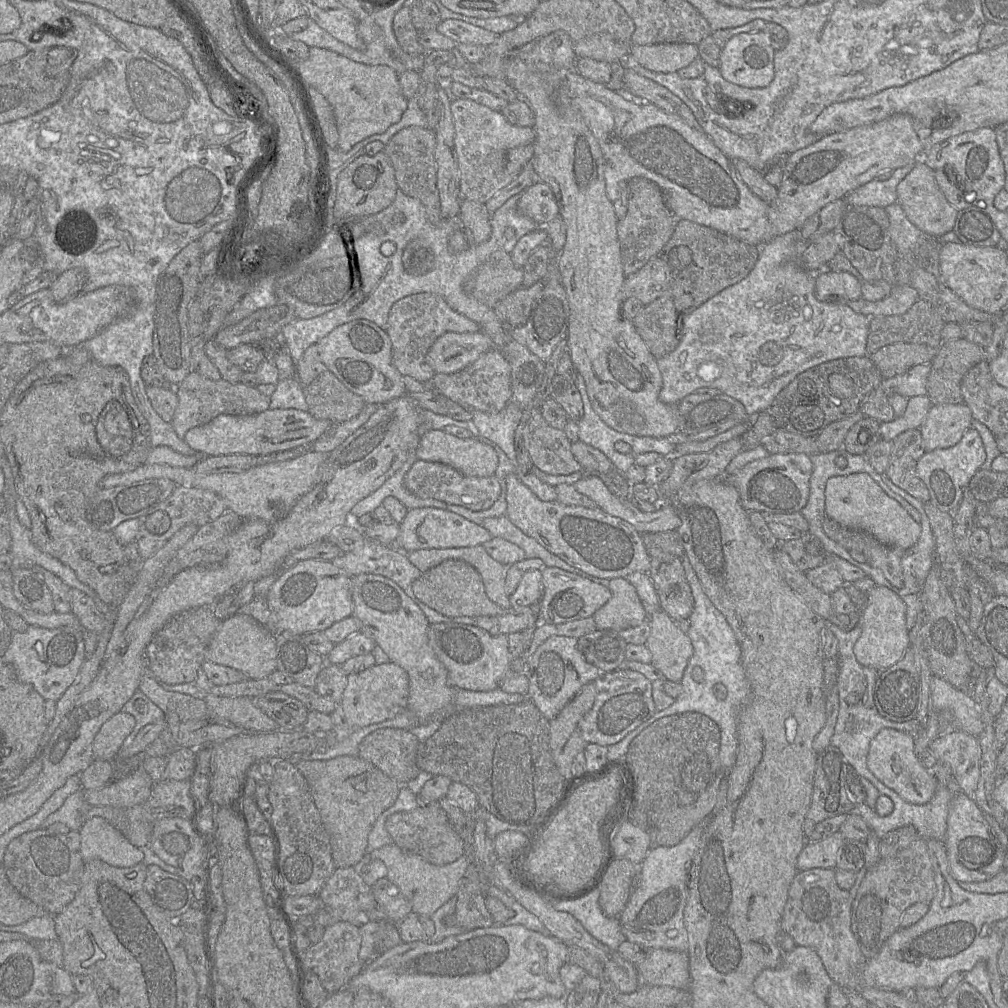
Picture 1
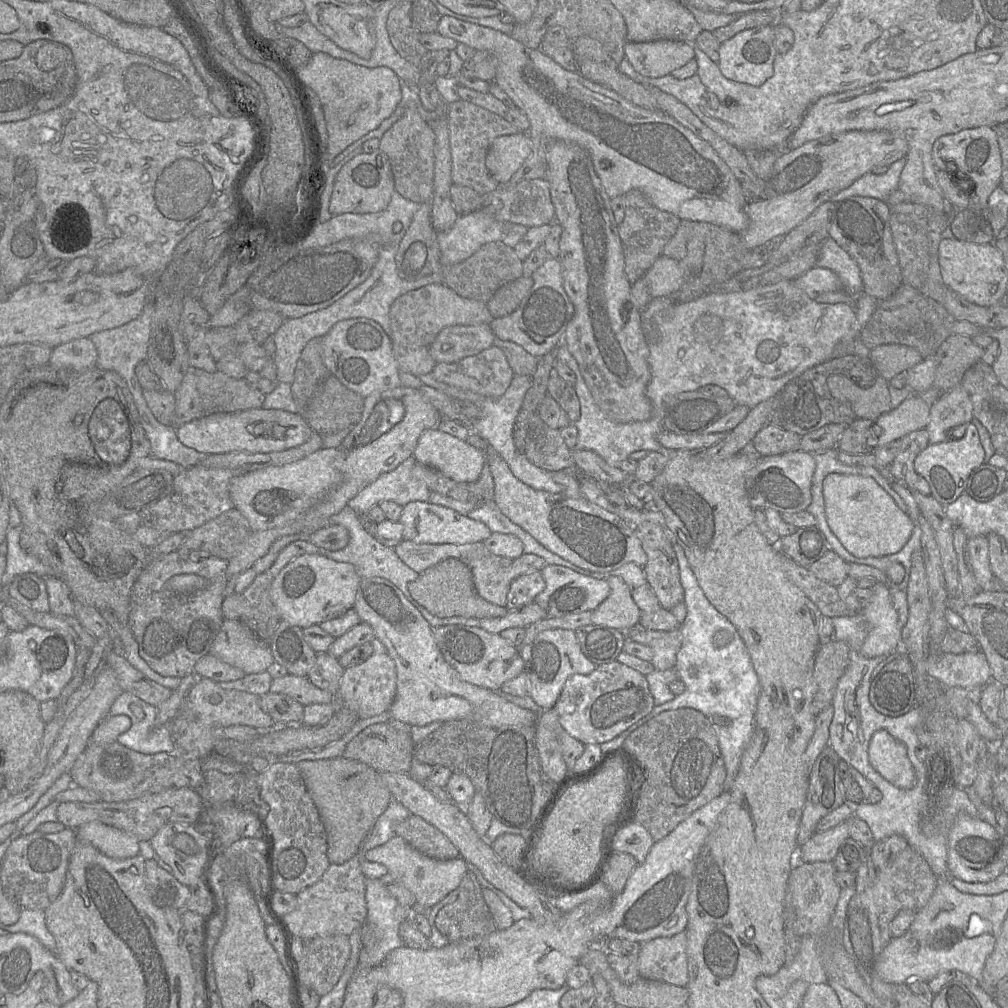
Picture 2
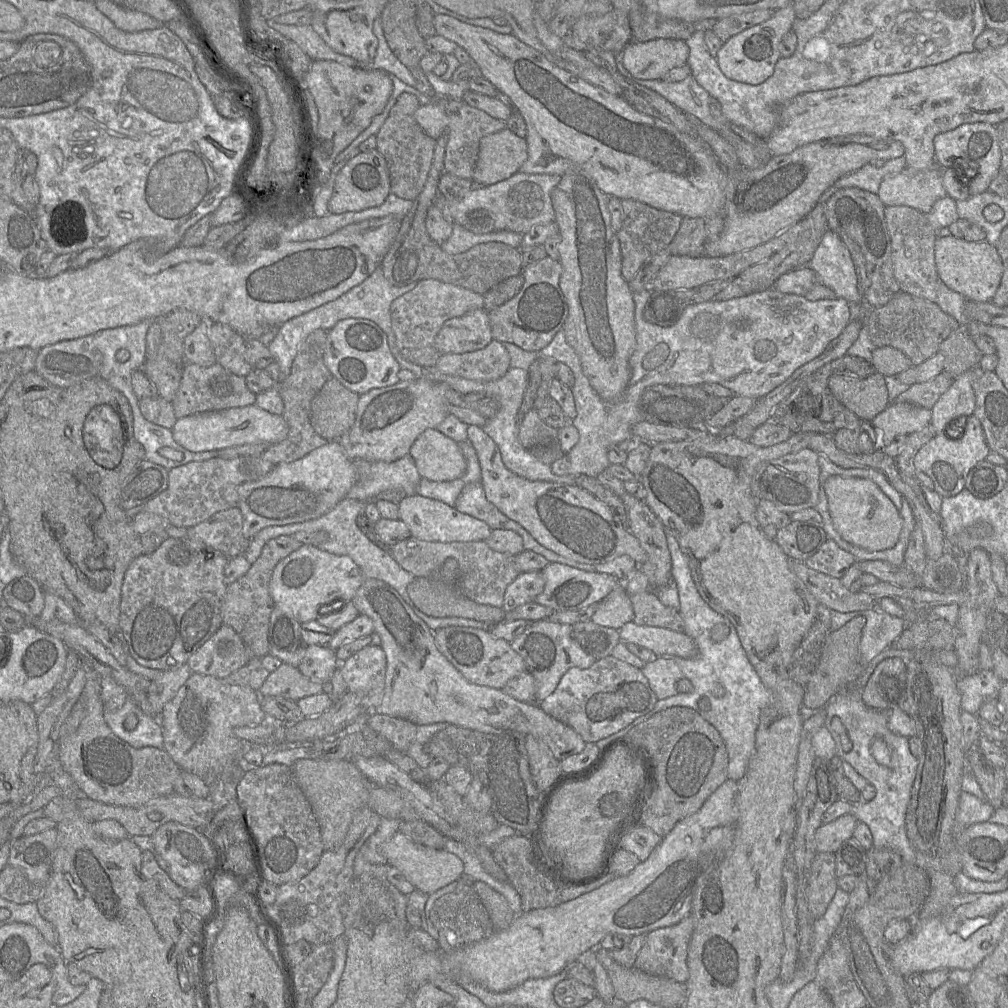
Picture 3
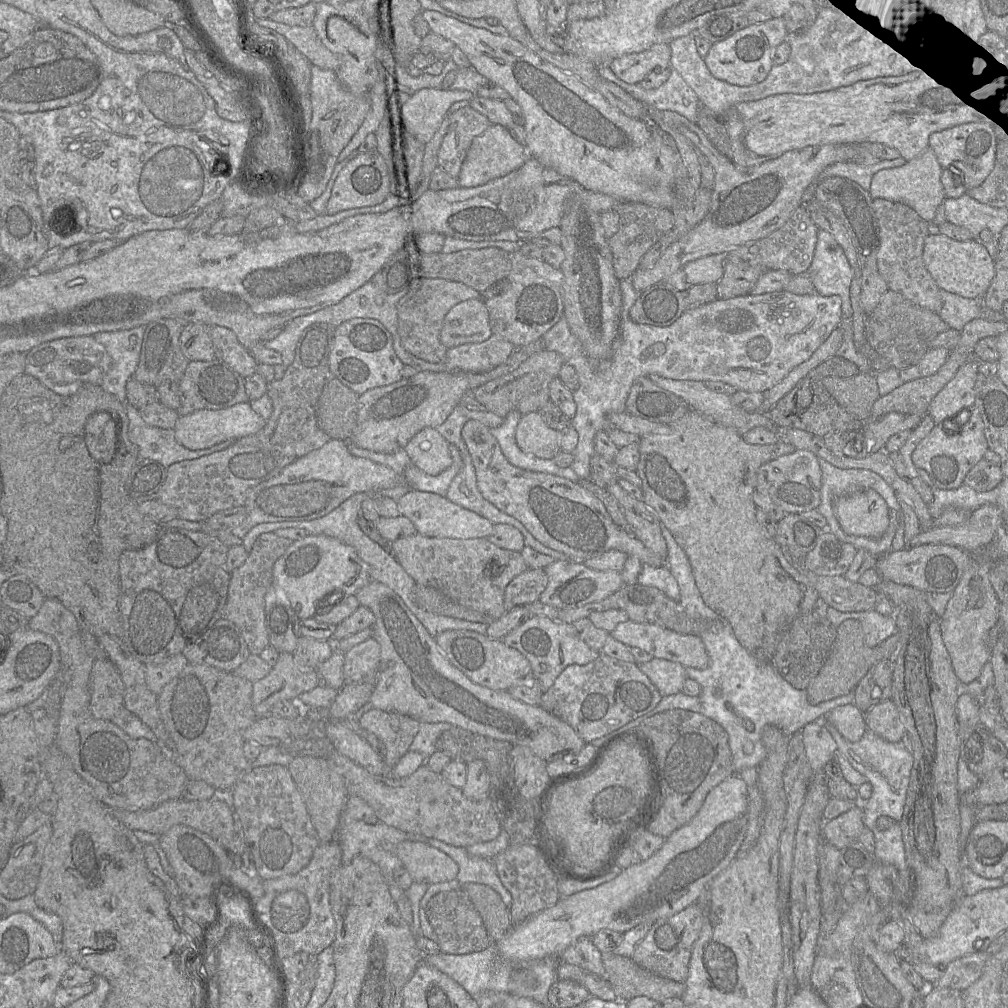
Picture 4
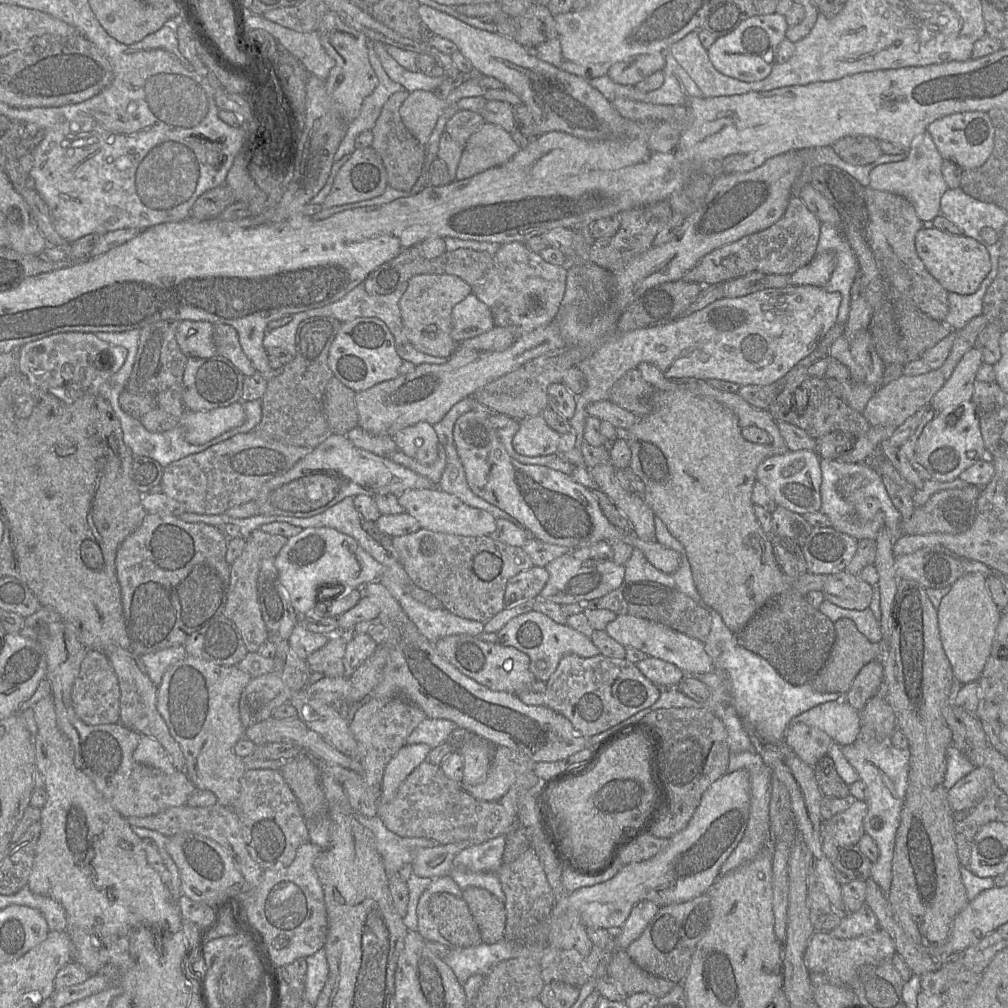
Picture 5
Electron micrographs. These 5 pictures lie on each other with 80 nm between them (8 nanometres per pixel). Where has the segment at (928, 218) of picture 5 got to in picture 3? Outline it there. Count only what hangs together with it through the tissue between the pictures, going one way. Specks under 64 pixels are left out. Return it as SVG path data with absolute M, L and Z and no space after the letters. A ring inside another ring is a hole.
M938 165L924 170L906 167L900 173L889 174L877 193L885 206L909 206L923 214L930 212L935 202L946 195Z

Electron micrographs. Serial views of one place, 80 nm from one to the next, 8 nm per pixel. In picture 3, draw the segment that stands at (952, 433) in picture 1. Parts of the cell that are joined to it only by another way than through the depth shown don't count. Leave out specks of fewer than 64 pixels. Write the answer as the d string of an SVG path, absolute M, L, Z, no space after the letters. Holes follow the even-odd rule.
M968 370L953 380L951 386L931 408L930 424L934 427L935 433L944 433L954 439L950 428L958 423L956 418L973 415L975 403L971 371Z

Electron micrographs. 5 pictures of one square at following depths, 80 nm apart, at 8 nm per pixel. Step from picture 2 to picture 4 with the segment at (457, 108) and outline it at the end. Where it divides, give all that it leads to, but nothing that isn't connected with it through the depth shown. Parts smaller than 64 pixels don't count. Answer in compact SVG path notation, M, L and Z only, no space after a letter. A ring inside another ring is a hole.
M466 106L450 114L450 124L438 153L438 166L457 178L472 140L491 122L478 111Z

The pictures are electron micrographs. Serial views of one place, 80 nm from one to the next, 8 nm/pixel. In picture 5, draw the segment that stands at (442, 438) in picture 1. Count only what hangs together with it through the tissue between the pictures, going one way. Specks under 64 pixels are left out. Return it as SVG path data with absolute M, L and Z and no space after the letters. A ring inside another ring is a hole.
M418 422L392 435L400 451L418 462L430 465L438 458L439 440L434 427Z

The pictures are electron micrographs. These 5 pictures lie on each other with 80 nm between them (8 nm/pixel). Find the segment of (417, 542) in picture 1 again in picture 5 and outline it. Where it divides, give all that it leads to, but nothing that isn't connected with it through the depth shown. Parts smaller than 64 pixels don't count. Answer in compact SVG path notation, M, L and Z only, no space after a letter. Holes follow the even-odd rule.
M437 487L406 490L398 496L405 512L414 517L421 528L461 536L489 536L496 529L496 519L487 511L471 507L458 497Z

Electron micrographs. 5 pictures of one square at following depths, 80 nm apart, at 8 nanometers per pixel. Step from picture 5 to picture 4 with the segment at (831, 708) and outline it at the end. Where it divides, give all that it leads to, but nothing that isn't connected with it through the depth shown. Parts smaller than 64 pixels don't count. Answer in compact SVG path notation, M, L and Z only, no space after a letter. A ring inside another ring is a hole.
M854 704L838 706L821 720L834 725L849 742L857 742L867 730L864 714Z

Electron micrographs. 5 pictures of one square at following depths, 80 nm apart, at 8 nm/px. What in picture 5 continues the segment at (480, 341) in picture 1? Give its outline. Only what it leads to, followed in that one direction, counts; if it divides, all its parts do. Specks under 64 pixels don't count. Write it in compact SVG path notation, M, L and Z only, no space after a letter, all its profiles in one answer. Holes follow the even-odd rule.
M474 292L452 310L451 336L457 343L479 336L494 326L490 308Z

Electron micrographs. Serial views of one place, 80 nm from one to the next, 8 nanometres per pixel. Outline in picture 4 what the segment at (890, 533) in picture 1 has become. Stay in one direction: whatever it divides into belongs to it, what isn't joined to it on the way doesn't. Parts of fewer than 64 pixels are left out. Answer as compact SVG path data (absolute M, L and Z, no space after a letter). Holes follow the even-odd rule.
M873 489L838 496L834 511L842 530L849 535L877 538L890 524L890 509Z

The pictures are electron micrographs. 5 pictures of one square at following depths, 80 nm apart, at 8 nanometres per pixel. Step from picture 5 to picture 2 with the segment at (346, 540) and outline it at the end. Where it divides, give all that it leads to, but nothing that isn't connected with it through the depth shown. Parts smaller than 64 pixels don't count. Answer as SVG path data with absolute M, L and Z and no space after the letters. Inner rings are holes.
M304 554L288 563L273 579L270 599L280 619L304 629L337 618L353 608L360 580L349 563L336 562L322 554Z

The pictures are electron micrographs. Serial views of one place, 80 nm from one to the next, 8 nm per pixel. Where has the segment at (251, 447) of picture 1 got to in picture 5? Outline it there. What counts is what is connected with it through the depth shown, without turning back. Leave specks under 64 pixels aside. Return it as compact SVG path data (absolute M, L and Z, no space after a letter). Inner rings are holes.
M242 401L223 408L206 411L186 411L179 419L190 444L204 444L222 433L241 426L246 419Z

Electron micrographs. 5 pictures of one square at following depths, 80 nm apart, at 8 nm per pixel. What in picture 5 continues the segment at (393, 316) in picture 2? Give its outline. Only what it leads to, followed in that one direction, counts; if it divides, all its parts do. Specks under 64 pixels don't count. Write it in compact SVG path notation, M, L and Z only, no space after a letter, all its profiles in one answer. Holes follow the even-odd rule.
M447 274L415 275L407 283L407 290L399 302L406 338L423 353L449 358L459 347L451 336L452 310L473 292L472 287L459 277Z

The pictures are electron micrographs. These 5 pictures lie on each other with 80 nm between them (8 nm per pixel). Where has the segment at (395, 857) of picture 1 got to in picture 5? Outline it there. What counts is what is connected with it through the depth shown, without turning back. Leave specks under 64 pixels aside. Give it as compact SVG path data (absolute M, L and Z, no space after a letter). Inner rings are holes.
M469 842L440 844L432 848L418 848L415 851L412 873L420 877L438 878L449 875L455 856L463 849L472 846Z

